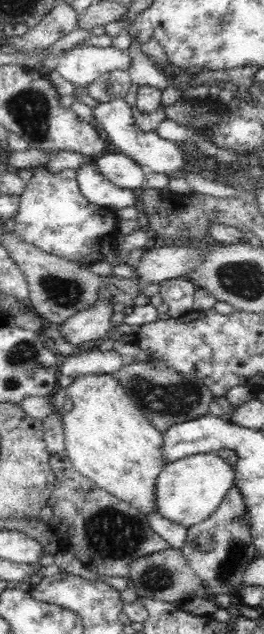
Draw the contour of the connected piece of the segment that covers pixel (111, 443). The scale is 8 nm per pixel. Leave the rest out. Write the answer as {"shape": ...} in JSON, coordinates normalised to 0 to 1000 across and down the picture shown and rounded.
{"shape":[[[432,590],[337,591],[284,596],[284,603],[193,625],[205,650],[235,655],[242,697],[273,733],[311,751],[341,756],[379,770],[405,773],[455,789],[496,793],[549,812],[598,806],[591,800],[591,754],[633,735],[617,716],[621,680],[591,677],[545,656],[538,647],[496,634],[470,610],[443,603]]]}

